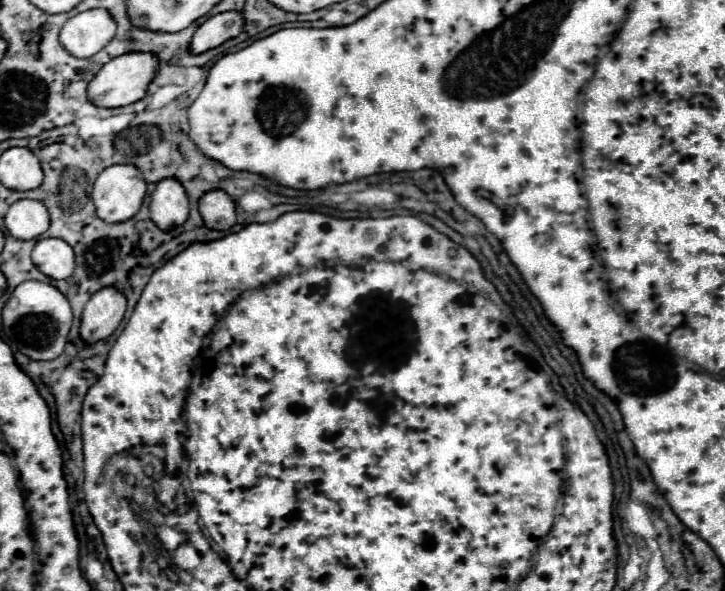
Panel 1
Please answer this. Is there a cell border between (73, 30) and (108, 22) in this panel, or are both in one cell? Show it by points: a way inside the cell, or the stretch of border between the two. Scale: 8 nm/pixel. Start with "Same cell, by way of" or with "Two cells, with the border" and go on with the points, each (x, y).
Same cell, by way of (73, 29)

